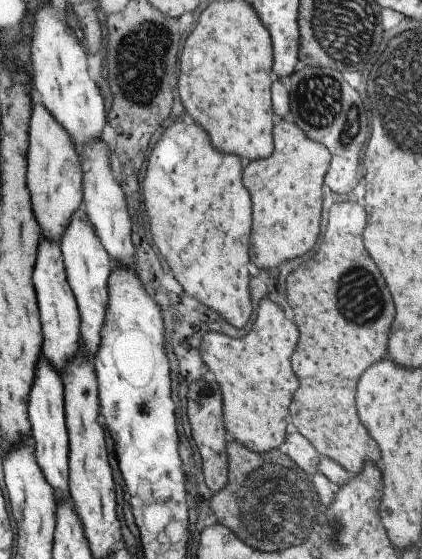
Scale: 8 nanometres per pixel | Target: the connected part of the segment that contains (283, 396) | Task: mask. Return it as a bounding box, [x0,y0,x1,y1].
[200,299,299,453]

